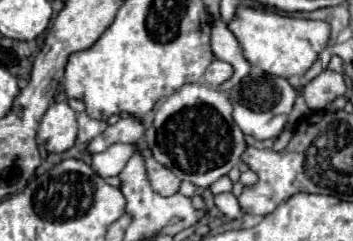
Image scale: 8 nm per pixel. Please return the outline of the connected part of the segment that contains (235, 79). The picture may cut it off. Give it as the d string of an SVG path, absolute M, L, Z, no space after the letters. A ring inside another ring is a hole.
M216 20L212 24L212 52L216 58L226 60L234 66L232 78L224 84L224 88L233 88L249 74L251 65L243 58L241 46L224 20Z

